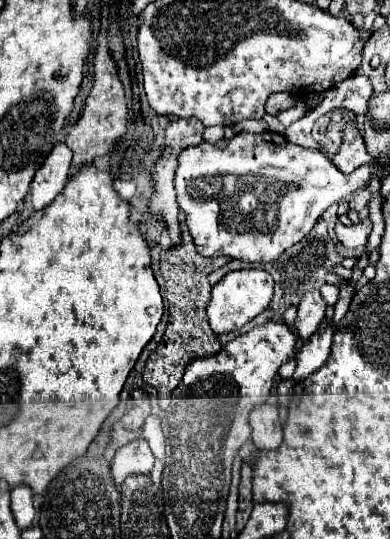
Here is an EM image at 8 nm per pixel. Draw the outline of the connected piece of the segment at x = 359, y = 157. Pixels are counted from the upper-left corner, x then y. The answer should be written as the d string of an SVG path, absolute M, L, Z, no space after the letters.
M355 124L347 126L343 132L343 144L341 144L339 152L333 156L333 164L343 174L351 174L355 168L363 166L369 160L371 160L371 156L365 150L365 142L363 142L359 130L355 128Z

